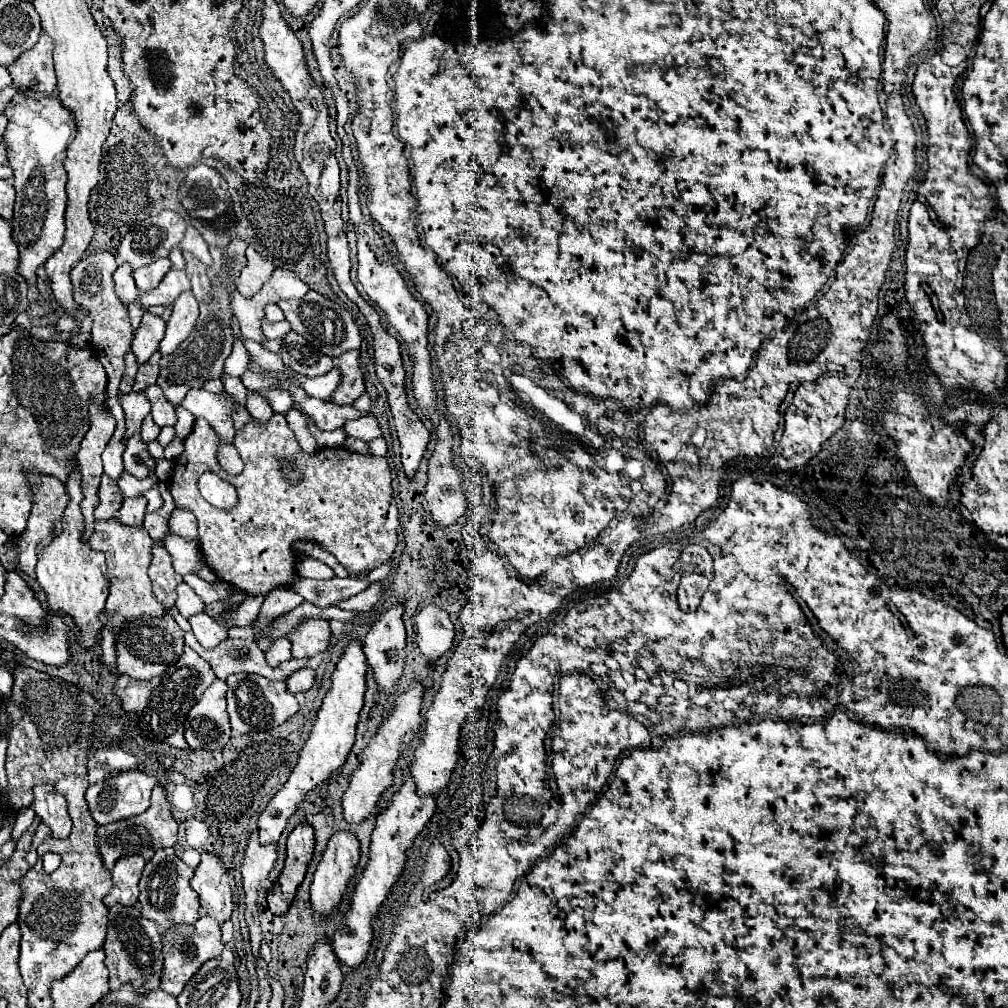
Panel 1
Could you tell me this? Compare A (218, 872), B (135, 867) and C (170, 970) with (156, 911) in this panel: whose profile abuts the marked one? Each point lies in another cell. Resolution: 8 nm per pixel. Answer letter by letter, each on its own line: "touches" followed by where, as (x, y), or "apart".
A: touches (194, 891)
B: touches (138, 882)
C: touches (183, 925)

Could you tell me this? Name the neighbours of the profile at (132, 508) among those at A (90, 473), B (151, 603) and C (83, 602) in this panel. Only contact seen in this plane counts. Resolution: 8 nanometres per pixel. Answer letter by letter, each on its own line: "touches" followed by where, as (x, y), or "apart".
A: apart
B: touches (125, 524)
C: apart

